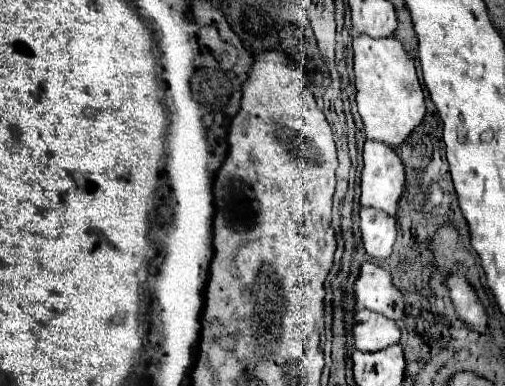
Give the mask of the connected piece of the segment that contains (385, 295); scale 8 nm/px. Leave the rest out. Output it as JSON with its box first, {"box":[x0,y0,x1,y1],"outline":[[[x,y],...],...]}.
{"box":[355,262,405,322],"outline":[[[373,262],[361,266],[361,274],[355,282],[355,300],[359,308],[369,308],[397,322],[405,318],[403,294],[393,284],[391,274]]]}

